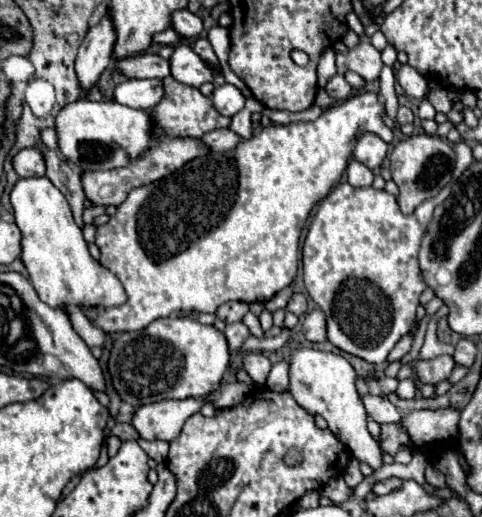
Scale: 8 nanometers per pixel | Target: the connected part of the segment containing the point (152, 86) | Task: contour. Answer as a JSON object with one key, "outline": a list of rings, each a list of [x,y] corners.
{"outline":[[[126,80],[116,86],[114,100],[130,108],[152,110],[160,102],[162,94],[162,80]]]}

